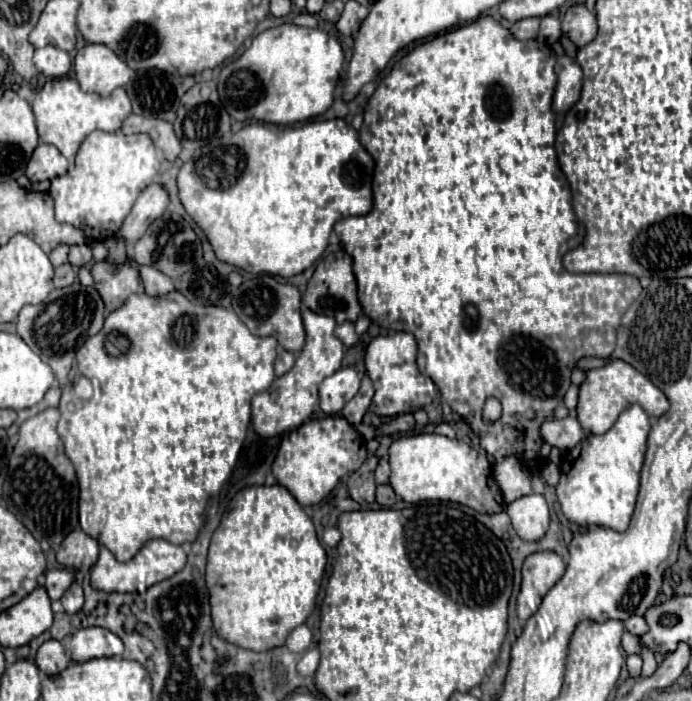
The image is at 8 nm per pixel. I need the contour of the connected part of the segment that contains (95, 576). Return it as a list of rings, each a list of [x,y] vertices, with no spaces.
[[[100,548],[100,558],[92,568],[92,588],[102,592],[136,592],[136,560],[118,562],[108,548]]]

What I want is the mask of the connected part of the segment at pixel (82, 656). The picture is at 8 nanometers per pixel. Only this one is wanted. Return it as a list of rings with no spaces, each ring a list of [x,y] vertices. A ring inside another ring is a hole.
[[[82,628],[72,634],[70,654],[74,662],[86,662],[104,656],[120,656],[122,652],[122,640],[106,628]]]

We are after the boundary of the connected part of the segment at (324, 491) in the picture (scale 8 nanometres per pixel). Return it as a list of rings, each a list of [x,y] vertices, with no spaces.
[[[328,416],[322,420],[310,420],[282,438],[272,464],[272,474],[280,486],[288,488],[300,506],[312,506],[322,502],[342,476],[358,470],[366,456],[366,440],[358,430],[344,416]]]

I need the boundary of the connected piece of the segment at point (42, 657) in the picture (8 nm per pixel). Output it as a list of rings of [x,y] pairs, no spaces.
[[[46,640],[40,648],[38,648],[38,654],[36,654],[36,664],[38,668],[48,674],[48,676],[54,676],[54,674],[60,674],[64,668],[70,664],[70,658],[64,650],[64,646],[58,640]]]

